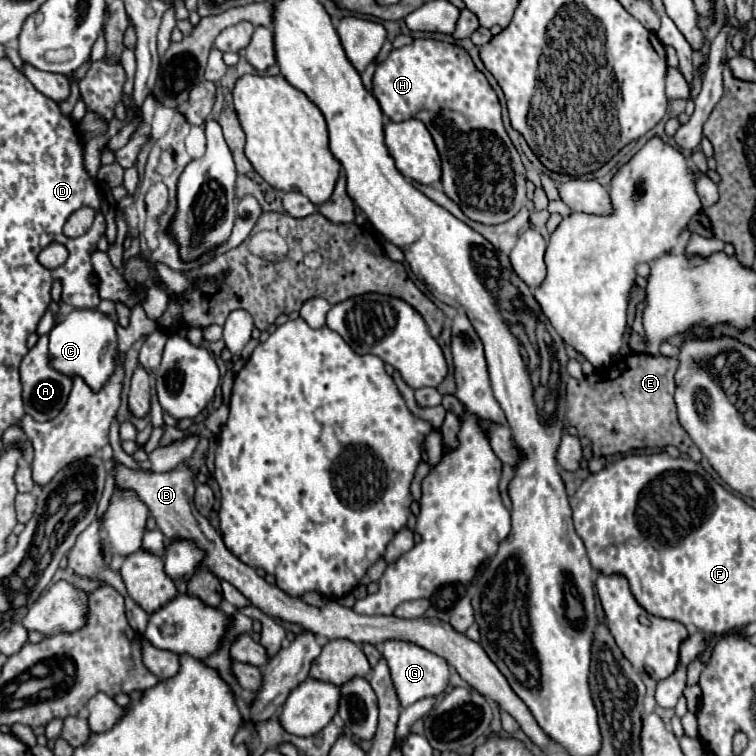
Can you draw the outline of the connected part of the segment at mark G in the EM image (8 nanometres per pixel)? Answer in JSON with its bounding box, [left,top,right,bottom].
[382,641,450,707]

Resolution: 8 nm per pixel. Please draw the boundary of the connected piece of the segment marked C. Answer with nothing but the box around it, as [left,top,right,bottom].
[48,309,118,393]

